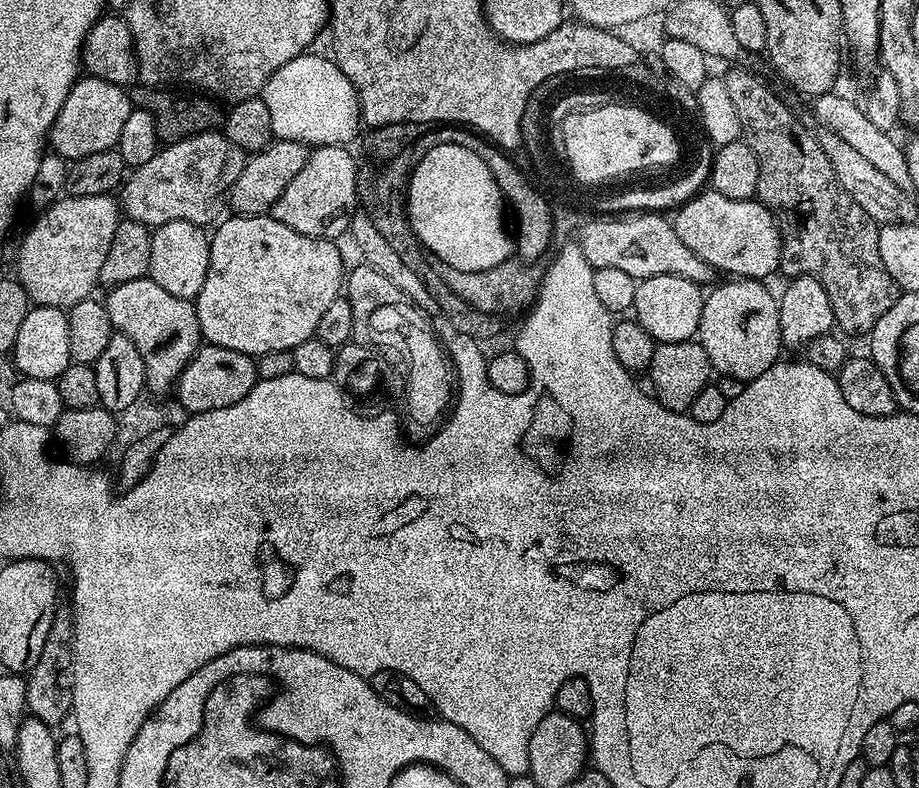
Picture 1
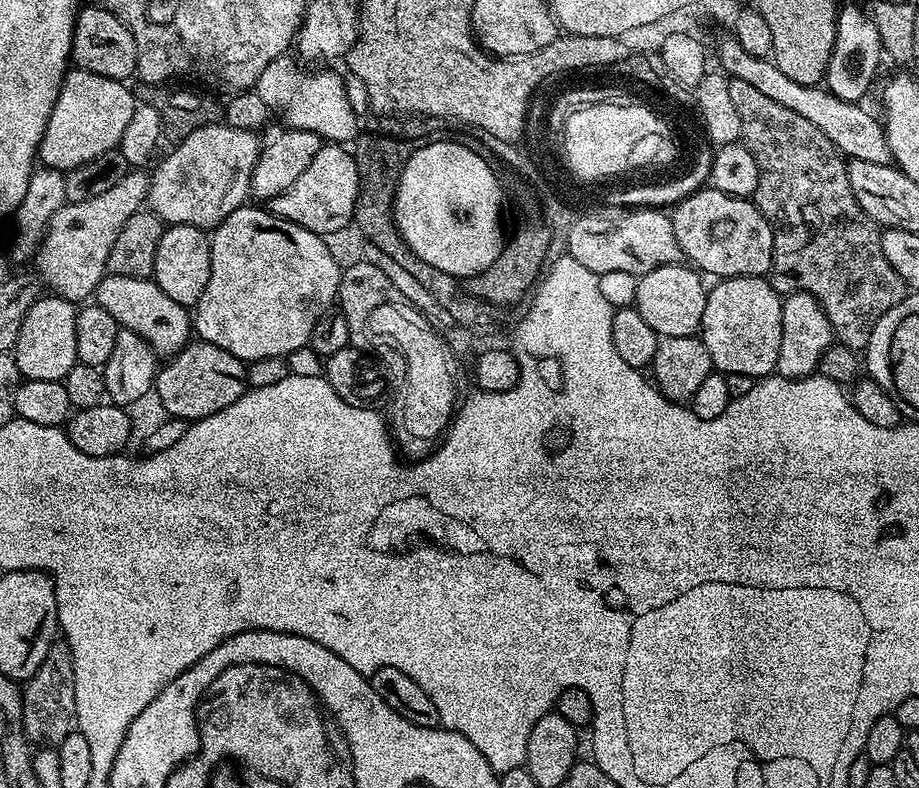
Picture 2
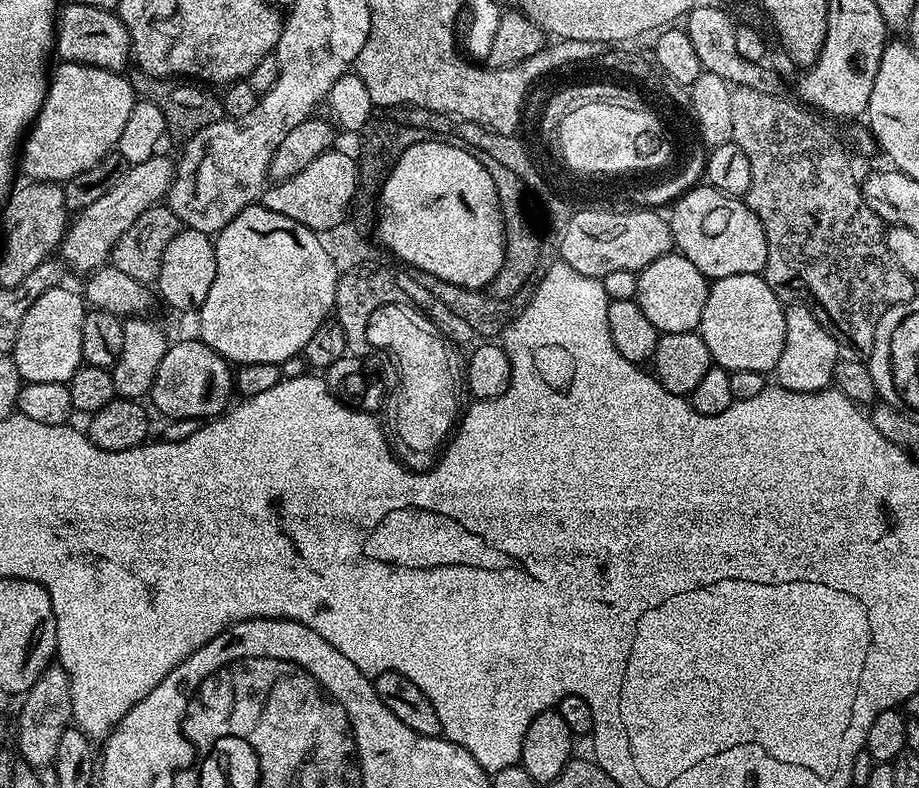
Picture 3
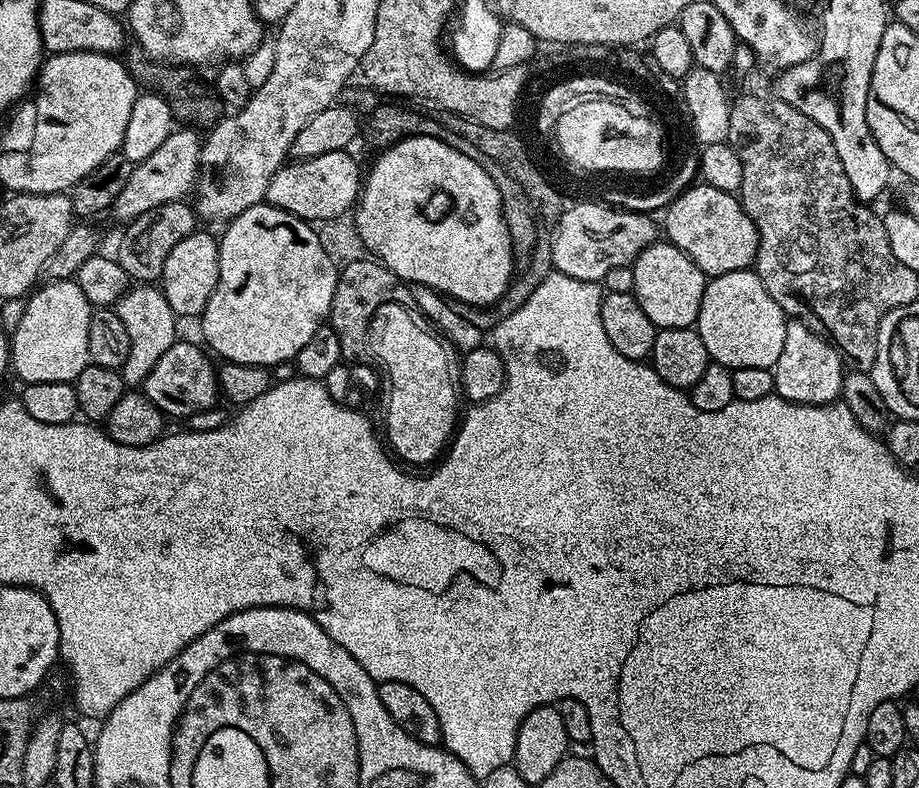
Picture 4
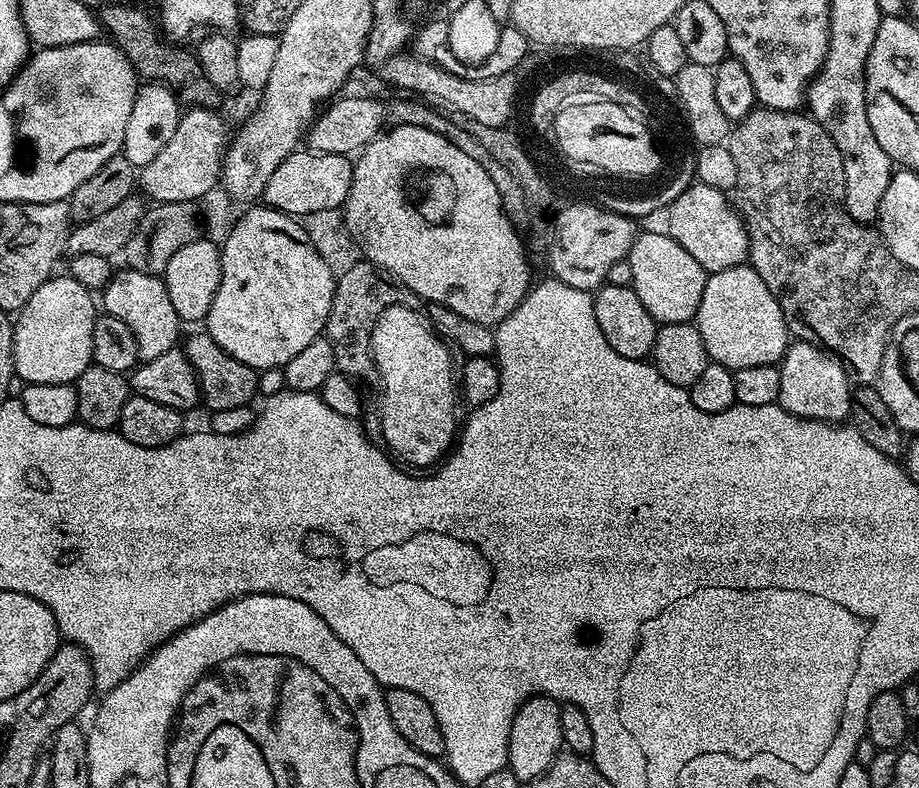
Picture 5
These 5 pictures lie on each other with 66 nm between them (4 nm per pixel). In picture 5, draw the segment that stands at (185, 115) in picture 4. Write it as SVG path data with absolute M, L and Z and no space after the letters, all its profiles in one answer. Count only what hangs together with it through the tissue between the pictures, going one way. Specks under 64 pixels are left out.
M108 4L99 9L98 19L105 33L109 32L111 43L126 54L132 63L136 75L141 81L154 84L164 84L176 96L181 105L188 108L219 109L222 97L210 78L206 78L204 68L191 51L184 46L169 42L158 31L157 21L148 12L135 8L132 4Z

